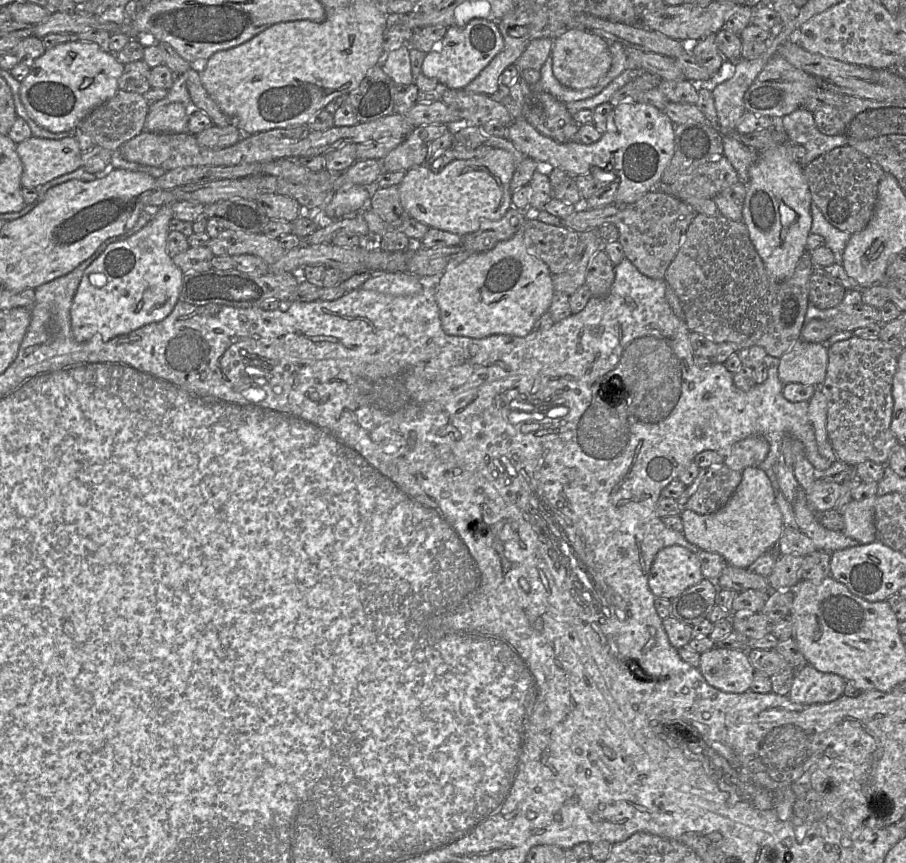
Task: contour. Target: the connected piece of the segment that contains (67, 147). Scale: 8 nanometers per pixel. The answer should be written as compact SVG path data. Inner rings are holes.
M74 135L60 140L32 136L17 144L17 153L23 164L24 188L42 186L82 166L82 151Z

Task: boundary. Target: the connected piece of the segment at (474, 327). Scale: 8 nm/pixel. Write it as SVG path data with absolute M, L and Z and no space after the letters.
M524 226L510 239L492 249L470 255L461 262L450 262L442 272L435 289L443 331L450 336L485 339L491 336L524 337L534 331L536 321L548 311L555 294L553 275L548 266L527 249Z

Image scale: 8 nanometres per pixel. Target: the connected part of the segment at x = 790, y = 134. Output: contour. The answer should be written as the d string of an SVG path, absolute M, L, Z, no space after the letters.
M803 107L781 117L775 127L778 132L784 131L784 137L788 142L802 145L805 148L805 157L799 163L802 168L820 155L847 145L844 135L821 133L815 124L813 113Z

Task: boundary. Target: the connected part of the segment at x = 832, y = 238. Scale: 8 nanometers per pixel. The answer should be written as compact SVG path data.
M812 201L810 205L812 225L810 232L821 235L825 240L825 246L834 254L835 263L842 265L844 249L850 240L851 234L839 230L828 222L819 207Z

